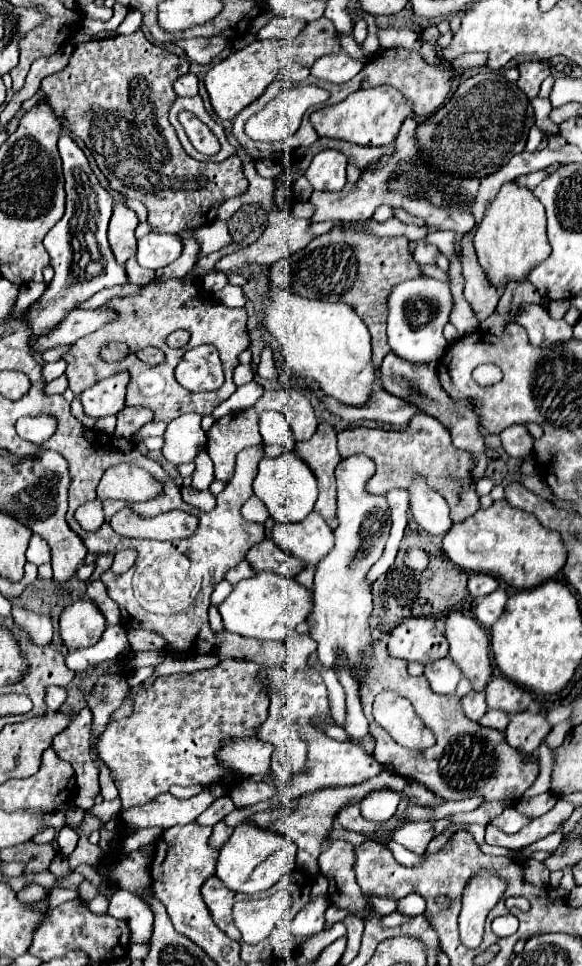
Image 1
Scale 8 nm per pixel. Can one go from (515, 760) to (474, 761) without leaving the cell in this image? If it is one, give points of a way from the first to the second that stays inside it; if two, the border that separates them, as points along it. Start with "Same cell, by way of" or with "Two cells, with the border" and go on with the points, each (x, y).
Same cell, by way of (495, 765)

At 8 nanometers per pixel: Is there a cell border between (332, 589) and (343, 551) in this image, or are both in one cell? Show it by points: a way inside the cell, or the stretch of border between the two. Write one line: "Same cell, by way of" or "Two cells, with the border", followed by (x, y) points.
Same cell, by way of (340, 570)

